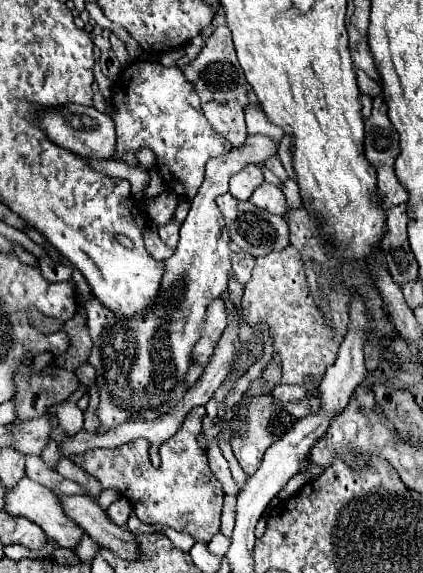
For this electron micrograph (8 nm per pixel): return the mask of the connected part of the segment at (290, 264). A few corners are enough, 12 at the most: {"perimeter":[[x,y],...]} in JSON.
{"perimeter":[[293,245],[255,259],[241,305],[275,385],[321,381],[339,343]]}

